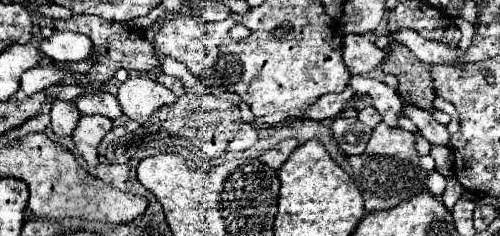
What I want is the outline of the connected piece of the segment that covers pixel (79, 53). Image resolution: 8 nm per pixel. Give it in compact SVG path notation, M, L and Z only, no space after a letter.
M54 32L40 42L40 52L54 62L80 62L90 56L90 38L78 32Z

